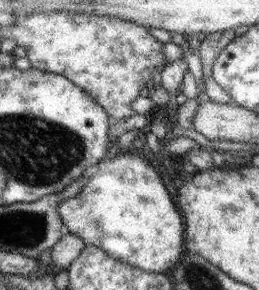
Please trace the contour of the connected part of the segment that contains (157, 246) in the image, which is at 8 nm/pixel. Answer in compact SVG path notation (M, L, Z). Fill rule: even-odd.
M115 151L107 162L100 161L86 176L86 182L78 196L61 201L57 207L65 232L77 235L87 246L96 246L124 263L132 264L152 273L170 273L179 265L182 257L183 215L172 203L160 175L144 159L127 152Z

